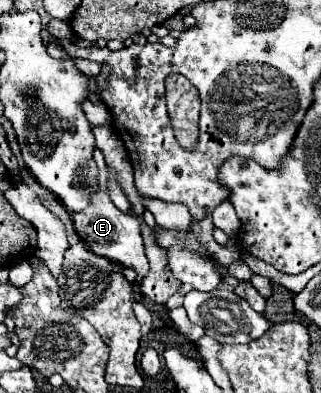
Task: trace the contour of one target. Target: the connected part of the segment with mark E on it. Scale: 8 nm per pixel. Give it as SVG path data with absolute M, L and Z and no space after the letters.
M107 192L95 194L91 198L91 206L79 214L73 214L73 224L77 234L83 238L83 244L105 258L111 258L123 266L131 266L139 276L145 276L149 272L149 260L145 256L143 236L141 236L141 220L133 214L123 214L115 208L115 204L109 200Z

